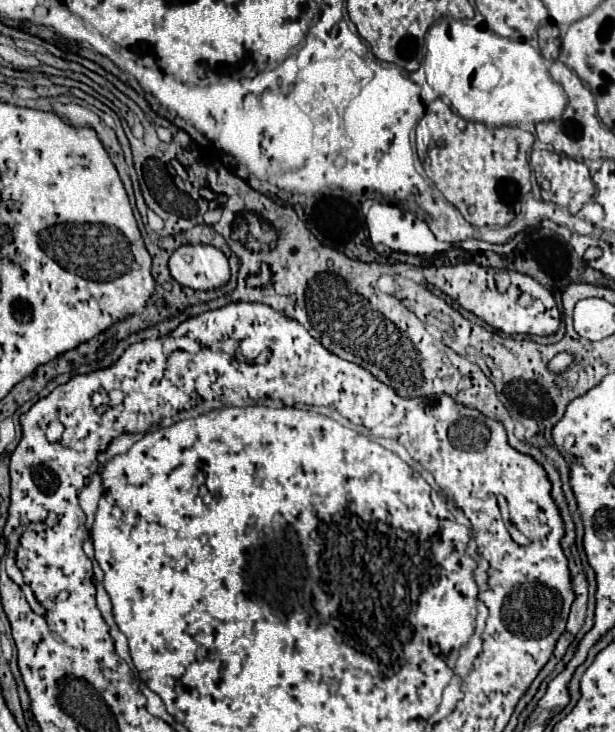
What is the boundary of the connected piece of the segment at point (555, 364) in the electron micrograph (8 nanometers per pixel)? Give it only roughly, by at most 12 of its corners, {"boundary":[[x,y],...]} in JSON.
{"boundary":[[559,352],[549,360],[551,372],[565,372],[573,362],[569,352]]}

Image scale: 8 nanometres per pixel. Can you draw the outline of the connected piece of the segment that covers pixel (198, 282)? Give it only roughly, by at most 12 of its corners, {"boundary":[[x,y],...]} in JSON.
{"boundary":[[181,246],[169,268],[181,286],[219,290],[231,278],[225,254]]}

